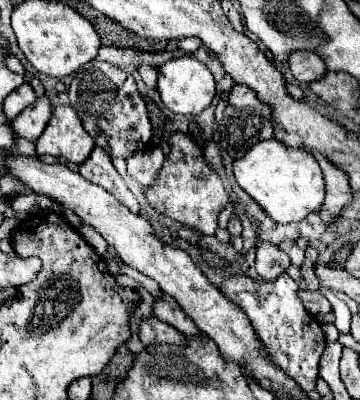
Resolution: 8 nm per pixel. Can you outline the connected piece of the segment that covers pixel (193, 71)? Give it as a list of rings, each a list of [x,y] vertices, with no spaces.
[[[177,57],[159,67],[159,77],[157,77],[157,91],[161,95],[161,101],[165,103],[167,109],[173,113],[183,113],[183,115],[199,115],[205,107],[211,105],[215,97],[215,79],[211,71],[199,63],[193,57]]]

